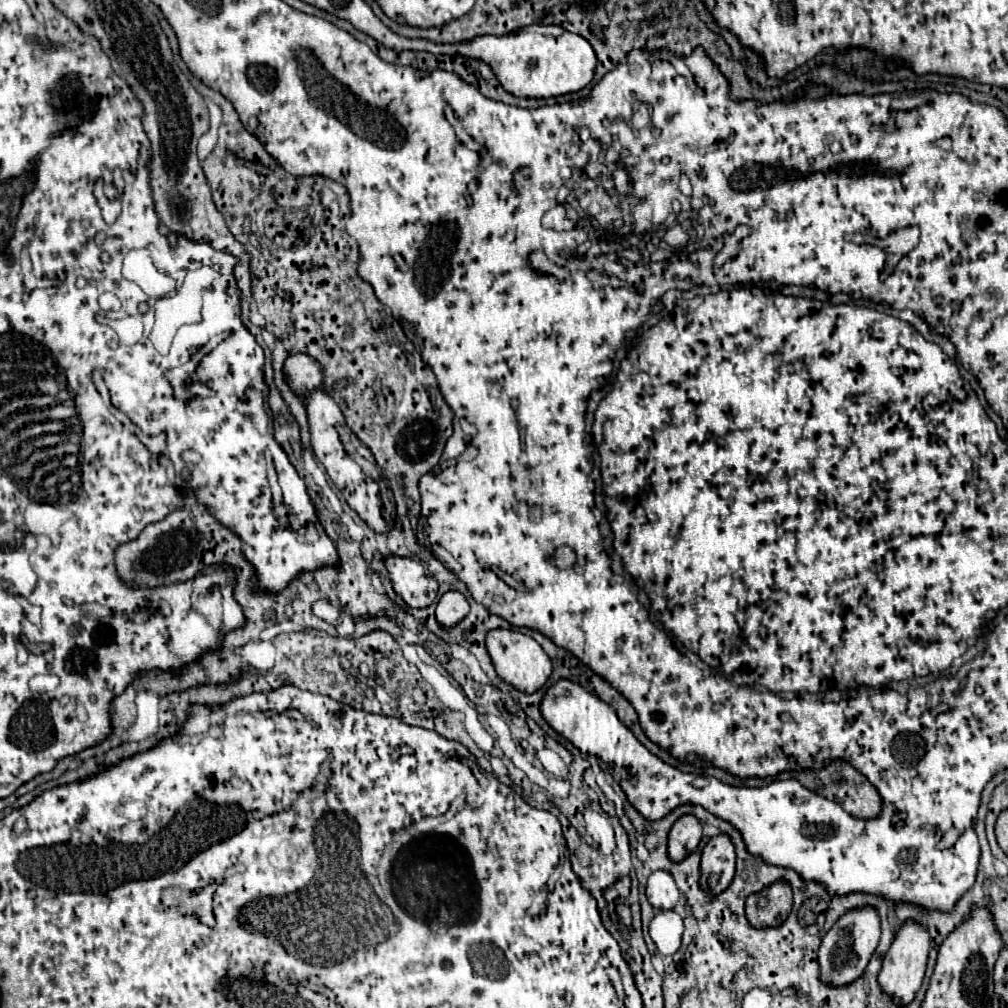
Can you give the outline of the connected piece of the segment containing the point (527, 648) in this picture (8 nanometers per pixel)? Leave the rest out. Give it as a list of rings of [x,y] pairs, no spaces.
[[[498,628],[487,633],[485,642],[487,652],[491,657],[495,670],[497,670],[497,674],[499,674],[499,678],[509,682],[517,690],[521,690],[525,694],[533,694],[551,676],[551,670],[553,670],[551,658],[545,654],[545,650],[533,638],[514,629]]]

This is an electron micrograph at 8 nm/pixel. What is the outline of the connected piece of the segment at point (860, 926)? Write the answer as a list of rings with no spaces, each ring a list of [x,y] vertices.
[[[863,908],[863,910],[851,910],[851,912],[843,914],[821,940],[819,956],[817,956],[819,980],[825,986],[841,988],[841,986],[849,986],[857,978],[861,978],[871,956],[873,956],[873,952],[875,952],[875,948],[877,948],[879,934],[881,934],[879,914],[875,910]]]

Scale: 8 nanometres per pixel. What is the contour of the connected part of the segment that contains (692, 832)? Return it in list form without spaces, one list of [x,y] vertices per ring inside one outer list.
[[[695,816],[679,818],[669,832],[669,842],[667,842],[669,860],[681,862],[689,854],[693,854],[701,842],[701,836],[703,836],[703,826]]]

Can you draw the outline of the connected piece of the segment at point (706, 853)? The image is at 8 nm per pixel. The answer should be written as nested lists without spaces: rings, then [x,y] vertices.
[[[727,834],[713,836],[703,848],[699,884],[705,892],[717,896],[731,884],[735,874],[735,846]]]

